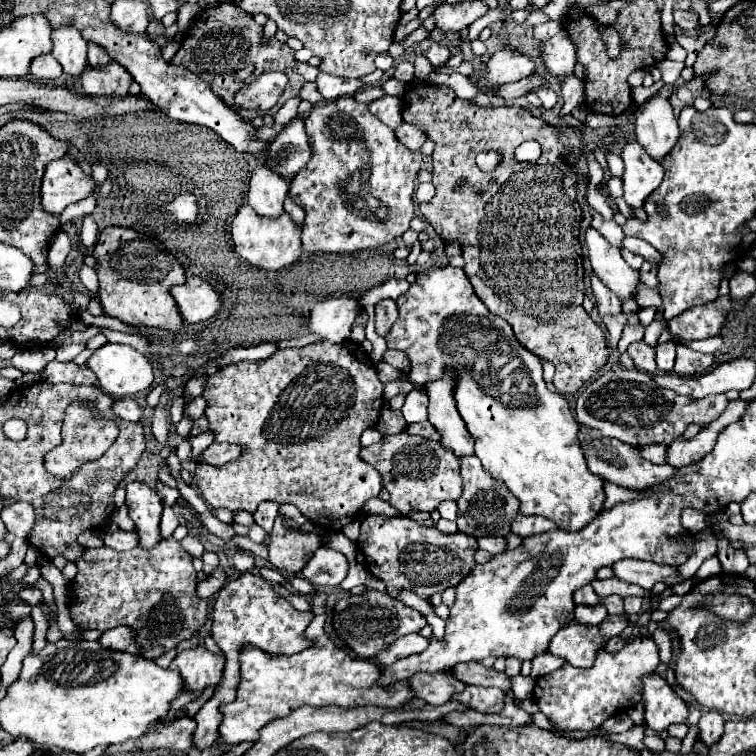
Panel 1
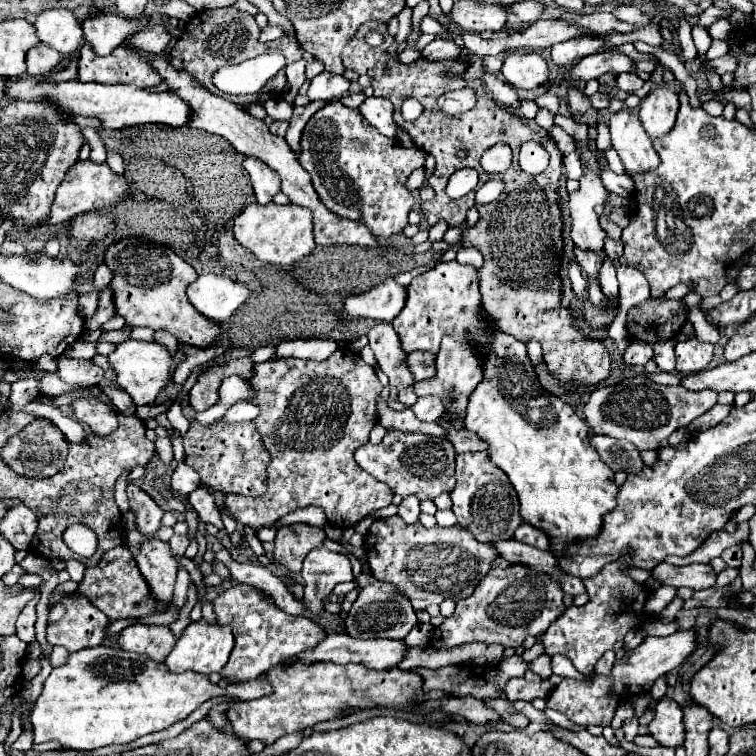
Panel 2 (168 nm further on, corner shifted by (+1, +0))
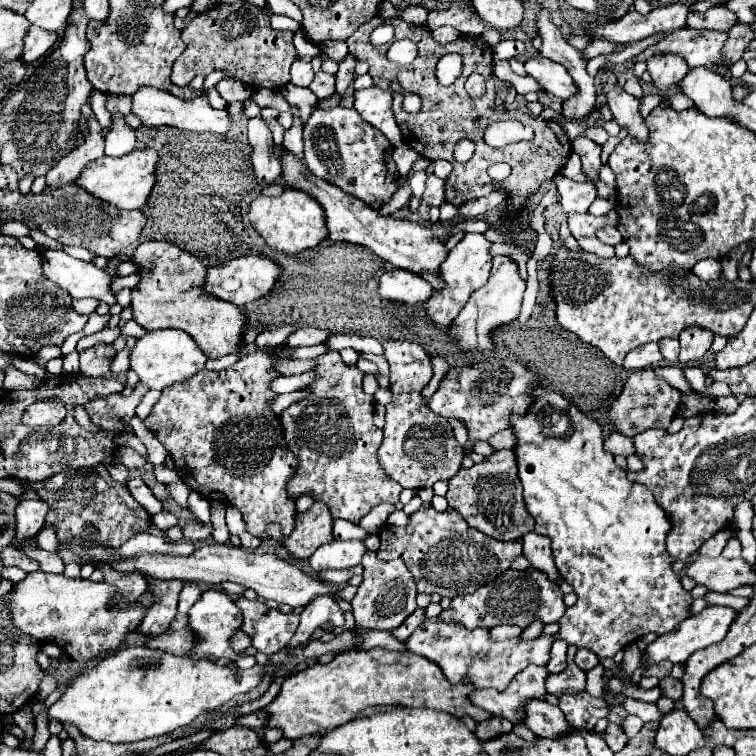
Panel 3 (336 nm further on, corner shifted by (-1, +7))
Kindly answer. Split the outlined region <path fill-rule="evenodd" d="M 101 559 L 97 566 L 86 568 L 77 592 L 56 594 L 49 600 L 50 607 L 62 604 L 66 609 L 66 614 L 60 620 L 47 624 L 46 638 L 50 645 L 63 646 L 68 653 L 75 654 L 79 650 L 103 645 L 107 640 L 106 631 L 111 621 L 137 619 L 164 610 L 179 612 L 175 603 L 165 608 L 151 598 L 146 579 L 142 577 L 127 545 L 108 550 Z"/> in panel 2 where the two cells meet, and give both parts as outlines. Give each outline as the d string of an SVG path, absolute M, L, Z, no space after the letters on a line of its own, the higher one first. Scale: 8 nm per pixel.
M127 545L117 546L105 552L97 566L87 567L84 571L84 579L79 582L77 593L86 595L90 598L94 606L98 610L106 614L111 621L122 620L125 618L141 618L146 617L154 612L168 610L178 613L175 603L171 603L170 607L163 607L151 598L146 579L142 577L136 561L131 552L128 551Z
M73 592L70 594L56 594L49 600L49 606L55 604L62 604L66 609L64 616L57 622L50 622L47 624L46 638L52 646L63 646L68 650L68 653L75 654L79 650L95 648L103 645L107 640L106 631L108 624L111 623L111 618L98 610L97 606L91 602L86 595Z

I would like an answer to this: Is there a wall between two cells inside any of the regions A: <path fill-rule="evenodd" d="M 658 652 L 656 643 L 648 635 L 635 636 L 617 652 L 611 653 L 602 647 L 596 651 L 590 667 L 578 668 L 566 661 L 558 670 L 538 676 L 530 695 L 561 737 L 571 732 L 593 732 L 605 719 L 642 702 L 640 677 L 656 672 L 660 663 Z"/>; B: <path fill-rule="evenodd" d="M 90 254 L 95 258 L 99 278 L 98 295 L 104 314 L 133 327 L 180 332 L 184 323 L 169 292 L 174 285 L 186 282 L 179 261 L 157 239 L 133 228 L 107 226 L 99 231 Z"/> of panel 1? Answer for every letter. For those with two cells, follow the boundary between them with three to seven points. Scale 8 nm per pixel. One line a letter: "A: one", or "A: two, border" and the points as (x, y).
A: one
B: one

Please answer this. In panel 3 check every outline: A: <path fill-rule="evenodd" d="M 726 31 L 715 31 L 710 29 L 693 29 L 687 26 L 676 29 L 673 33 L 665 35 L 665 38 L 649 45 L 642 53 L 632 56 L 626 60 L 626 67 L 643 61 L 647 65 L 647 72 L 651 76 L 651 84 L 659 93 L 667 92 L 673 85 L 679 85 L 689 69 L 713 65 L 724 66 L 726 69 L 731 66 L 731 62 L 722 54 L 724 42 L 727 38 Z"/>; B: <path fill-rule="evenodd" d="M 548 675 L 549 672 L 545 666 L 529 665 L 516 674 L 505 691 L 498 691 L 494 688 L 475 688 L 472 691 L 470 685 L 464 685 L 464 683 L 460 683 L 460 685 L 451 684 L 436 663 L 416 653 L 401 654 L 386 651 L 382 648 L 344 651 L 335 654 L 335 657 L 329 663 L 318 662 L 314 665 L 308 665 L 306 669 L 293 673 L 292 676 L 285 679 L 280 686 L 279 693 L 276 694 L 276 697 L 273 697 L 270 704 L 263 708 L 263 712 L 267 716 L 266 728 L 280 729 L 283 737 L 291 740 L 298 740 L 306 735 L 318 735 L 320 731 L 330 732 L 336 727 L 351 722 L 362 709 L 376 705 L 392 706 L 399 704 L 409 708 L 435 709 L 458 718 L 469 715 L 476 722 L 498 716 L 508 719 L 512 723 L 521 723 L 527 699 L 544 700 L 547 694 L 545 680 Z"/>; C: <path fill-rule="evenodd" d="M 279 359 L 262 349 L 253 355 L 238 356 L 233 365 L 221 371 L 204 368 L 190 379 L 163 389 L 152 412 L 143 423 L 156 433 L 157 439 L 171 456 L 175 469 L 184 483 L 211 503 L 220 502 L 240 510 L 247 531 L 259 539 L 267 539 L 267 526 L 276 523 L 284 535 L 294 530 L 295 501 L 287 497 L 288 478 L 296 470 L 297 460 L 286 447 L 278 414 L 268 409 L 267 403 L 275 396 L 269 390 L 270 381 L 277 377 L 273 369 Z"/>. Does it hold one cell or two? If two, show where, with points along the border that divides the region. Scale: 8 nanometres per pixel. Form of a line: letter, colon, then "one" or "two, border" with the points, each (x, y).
A: two, border (645, 62), (653, 55), (678, 54), (689, 68)
B: two, border (472, 691), (468, 695), (468, 699), (475, 706), (486, 710), (492, 716)
C: one

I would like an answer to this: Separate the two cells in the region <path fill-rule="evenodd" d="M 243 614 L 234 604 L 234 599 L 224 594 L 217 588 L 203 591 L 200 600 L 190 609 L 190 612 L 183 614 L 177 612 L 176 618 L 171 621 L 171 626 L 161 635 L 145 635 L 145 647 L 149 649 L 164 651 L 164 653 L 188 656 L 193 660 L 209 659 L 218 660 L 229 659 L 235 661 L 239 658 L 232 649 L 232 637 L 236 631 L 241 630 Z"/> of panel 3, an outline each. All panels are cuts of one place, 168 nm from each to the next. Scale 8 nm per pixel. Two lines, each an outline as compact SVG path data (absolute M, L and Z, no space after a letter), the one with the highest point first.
M218 587L203 591L200 600L193 605L187 615L188 626L195 637L192 649L187 652L187 656L190 659L209 659L213 661L229 659L230 661L235 661L235 659L239 658L239 655L236 655L236 652L232 649L231 639L236 634L236 631L241 630L243 614L234 604L233 598L224 594Z
M177 612L176 618L171 621L171 626L164 634L145 635L145 638L145 647L177 656L187 656L195 642L194 634L188 626L188 615L183 612Z

